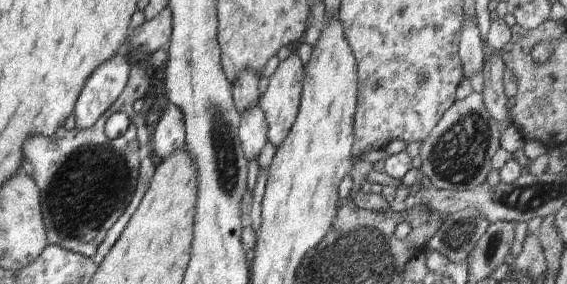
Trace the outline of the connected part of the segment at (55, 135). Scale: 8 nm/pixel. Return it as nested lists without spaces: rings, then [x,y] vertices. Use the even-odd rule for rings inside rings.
[[[134,59],[125,89],[90,128],[57,128],[50,136],[31,135],[23,142],[19,172],[32,177],[39,188],[49,245],[92,258],[109,229],[127,209],[135,193],[141,163],[133,117],[137,113],[140,94],[147,93],[149,87],[151,78],[142,60]],[[116,111],[123,111],[130,124],[124,135],[109,139],[104,125]]]

